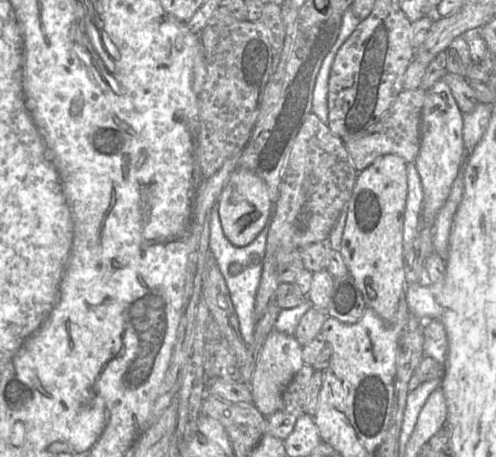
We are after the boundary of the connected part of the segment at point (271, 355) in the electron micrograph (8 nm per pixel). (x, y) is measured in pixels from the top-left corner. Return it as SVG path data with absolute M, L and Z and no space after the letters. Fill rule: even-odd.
M275 329L268 334L249 383L252 403L264 417L272 415L280 408L283 392L304 365L302 349L294 335L287 335Z

